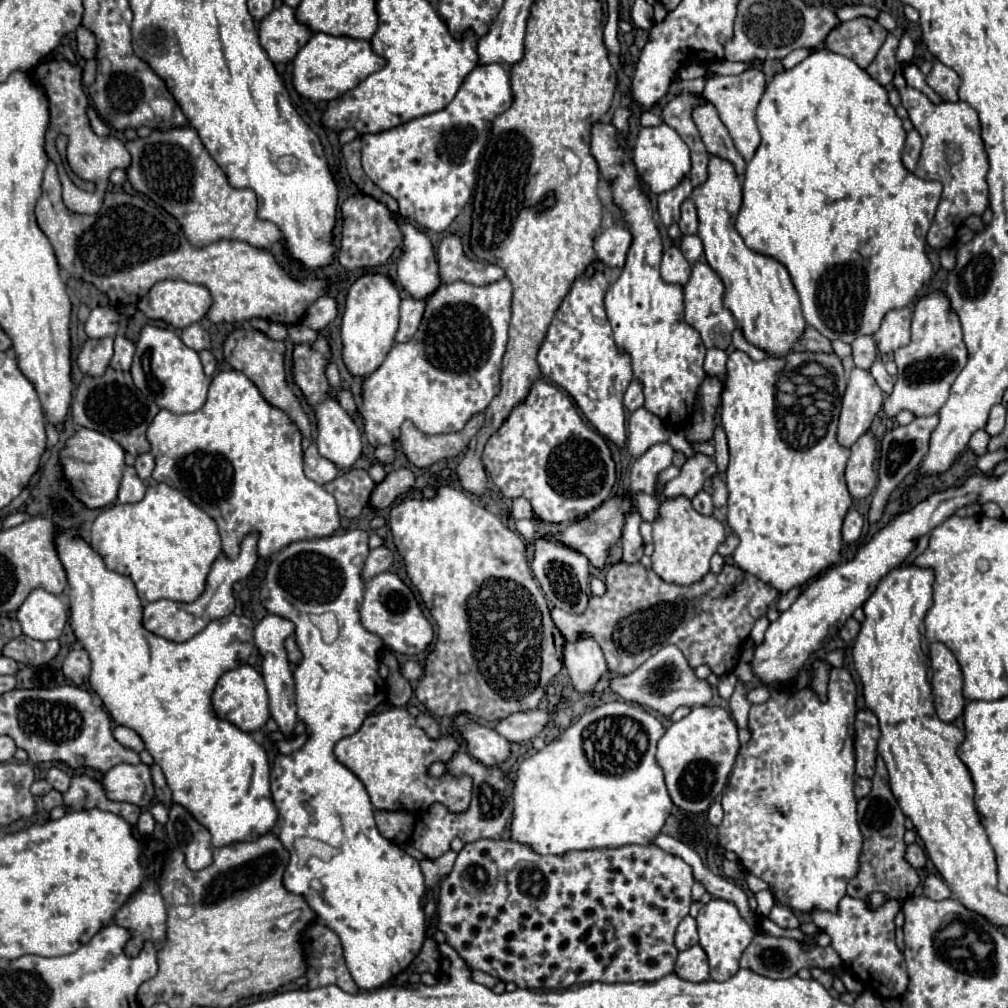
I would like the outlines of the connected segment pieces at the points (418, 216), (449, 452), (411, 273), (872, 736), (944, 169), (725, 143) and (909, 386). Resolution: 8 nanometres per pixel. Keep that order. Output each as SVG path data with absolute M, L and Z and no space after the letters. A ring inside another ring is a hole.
M501 64L477 66L461 84L459 92L451 100L451 104L439 112L415 118L407 124L391 128L379 134L361 136L363 142L363 170L365 174L389 196L399 202L399 216L413 220L425 230L443 232L463 210L467 200L473 194L475 186L475 170L481 150L485 148L487 136L491 132L491 124L497 114L503 114L513 104L513 92L509 84L509 72Z
M481 412L481 414L475 414L459 432L453 432L447 436L427 436L419 432L419 428L415 428L411 420L405 420L401 426L399 444L401 444L401 450L415 466L429 468L435 462L457 456L461 450L465 450L471 436L479 432L483 422L485 422L485 414Z
M403 224L401 232L405 236L405 252L397 264L399 282L411 298L427 300L441 286L435 250L427 234L419 232L411 224Z
M859 710L855 714L855 772L861 778L871 778L877 758L877 740L879 740L879 722L877 716L869 710Z
M901 72L895 74L893 86L901 96L901 104L909 112L909 120L923 138L923 150L915 176L925 180L939 180L943 184L943 196L927 234L927 244L935 250L941 250L955 242L957 230L969 216L981 216L989 206L989 192L985 180L989 172L989 160L981 138L979 116L975 108L971 108L967 102L941 102L937 106L931 104L923 92L911 88L905 82L905 76Z
M705 104L705 106L699 106L695 108L693 112L693 120L699 128L699 134L703 138L703 144L707 148L707 152L711 156L717 156L721 160L727 160L735 166L735 172L737 176L743 176L745 174L745 160L739 156L739 152L735 150L733 146L733 140L727 132L727 128L723 126L723 122L719 120L717 116L717 110L713 104Z
M941 292L923 296L913 312L911 342L895 350L895 364L899 368L895 388L887 396L883 410L887 416L895 416L901 410L909 410L915 416L933 416L945 404L951 384L967 364L967 350L961 336L959 318L951 312L947 298Z

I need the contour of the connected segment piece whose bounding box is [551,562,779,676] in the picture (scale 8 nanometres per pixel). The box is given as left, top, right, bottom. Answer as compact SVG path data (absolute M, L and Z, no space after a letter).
M619 562L609 568L605 584L605 596L589 598L583 616L571 616L553 608L551 618L567 642L577 642L581 634L597 640L609 670L619 676L631 674L667 644L679 646L691 668L705 664L715 676L729 674L737 666L741 644L753 624L767 612L769 604L779 598L773 586L729 564L723 566L719 576L709 572L699 584L683 588L659 580L659 576L655 576L653 570L645 570L641 562Z

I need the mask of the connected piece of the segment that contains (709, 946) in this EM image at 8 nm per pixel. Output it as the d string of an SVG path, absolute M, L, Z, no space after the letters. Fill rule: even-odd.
M713 898L709 904L705 904L699 910L697 930L699 930L699 946L705 950L705 954L709 958L711 980L723 982L723 980L729 980L731 976L735 976L735 972L739 970L739 958L755 936L755 928L739 914L737 906L733 902Z

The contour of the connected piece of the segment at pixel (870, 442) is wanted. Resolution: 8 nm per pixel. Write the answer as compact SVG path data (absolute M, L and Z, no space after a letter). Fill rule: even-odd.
M871 432L863 434L851 446L851 458L847 462L845 480L847 480L849 494L855 500L867 498L873 492L875 484L877 484L875 456L877 456L877 450L875 450L875 440L873 440Z

